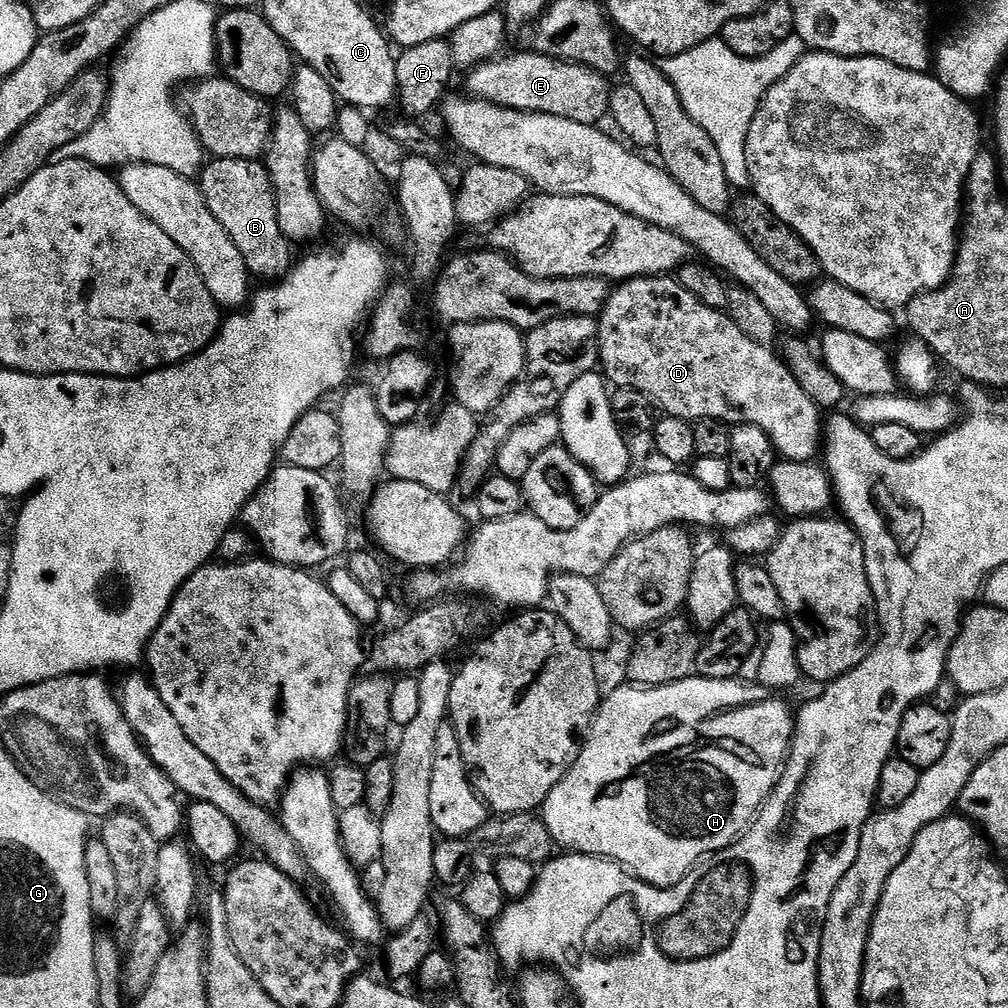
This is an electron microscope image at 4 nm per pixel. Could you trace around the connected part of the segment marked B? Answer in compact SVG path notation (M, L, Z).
M216 158L203 165L198 183L210 214L218 218L218 226L222 226L222 230L230 234L230 242L238 246L238 254L242 254L249 273L253 277L265 276L268 282L287 276L294 263L293 245L278 226L276 199L263 163L260 160Z

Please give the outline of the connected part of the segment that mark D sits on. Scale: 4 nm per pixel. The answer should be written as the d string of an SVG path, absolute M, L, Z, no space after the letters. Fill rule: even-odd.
M667 275L639 276L633 280L623 281L619 286L611 289L606 306L598 317L598 323L600 326L600 358L598 364L609 385L616 388L638 390L649 396L653 405L661 413L676 416L680 420L695 422L702 418L714 418L729 426L737 424L758 426L758 430L762 430L766 434L766 438L770 438L770 442L776 448L777 457L785 460L812 462L817 459L822 448L821 408L814 402L810 402L810 398L802 391L802 386L798 386L798 382L794 382L794 374L790 374L790 370L784 365L783 359L772 348L766 348L758 342L754 342L754 338L746 338L746 334L742 334L742 330L738 330L738 326L734 326L734 322L729 318L727 311L706 306L701 300L694 298L694 294L690 294L690 290L683 288L679 279Z

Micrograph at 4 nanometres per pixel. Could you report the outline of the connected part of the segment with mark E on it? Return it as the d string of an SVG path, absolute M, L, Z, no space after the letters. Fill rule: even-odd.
M531 50L517 56L504 55L478 64L467 73L467 95L510 110L554 114L554 118L570 118L570 122L583 124L599 125L600 119L608 116L610 84L601 72Z

